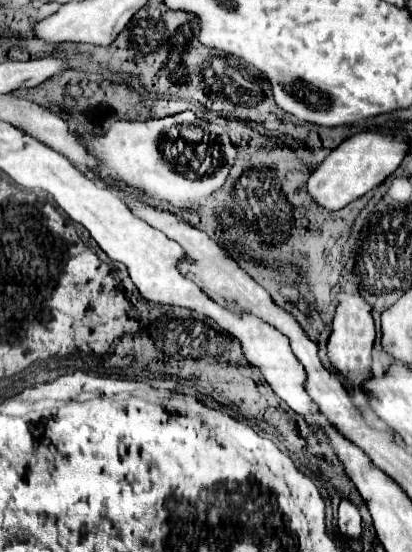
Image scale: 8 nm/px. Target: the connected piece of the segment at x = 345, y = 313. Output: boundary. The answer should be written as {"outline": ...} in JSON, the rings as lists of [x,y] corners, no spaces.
{"outline":[[[337,295],[337,309],[333,319],[333,331],[327,343],[327,355],[333,367],[343,373],[353,385],[361,385],[371,375],[371,349],[375,341],[375,323],[371,317],[373,307],[359,295]]]}

